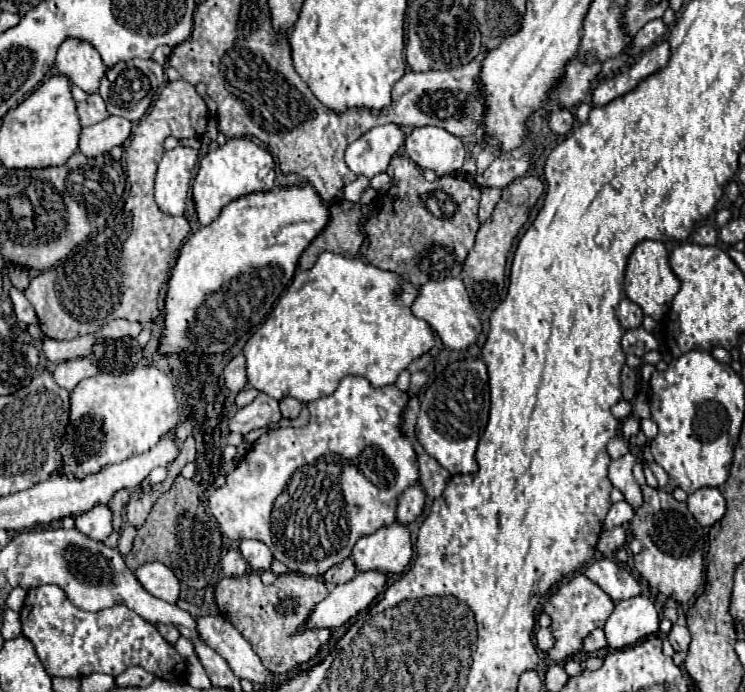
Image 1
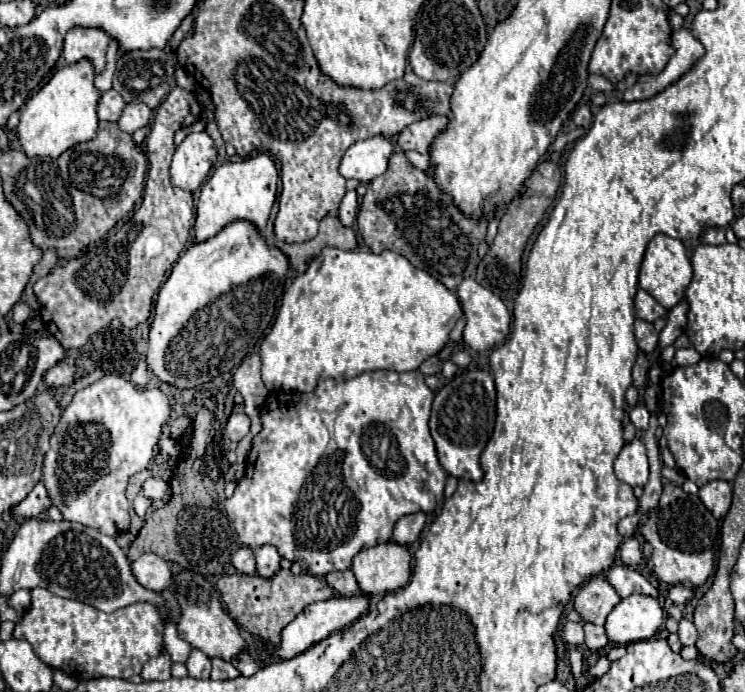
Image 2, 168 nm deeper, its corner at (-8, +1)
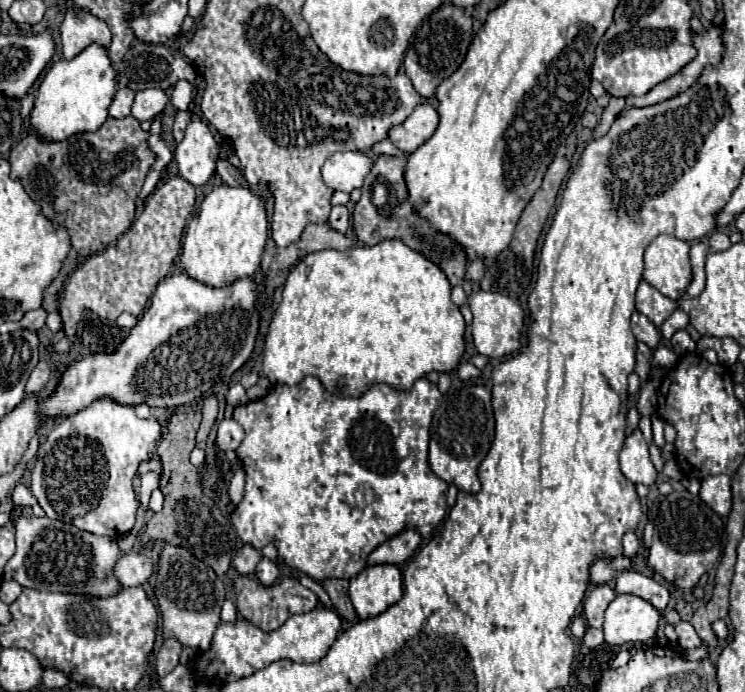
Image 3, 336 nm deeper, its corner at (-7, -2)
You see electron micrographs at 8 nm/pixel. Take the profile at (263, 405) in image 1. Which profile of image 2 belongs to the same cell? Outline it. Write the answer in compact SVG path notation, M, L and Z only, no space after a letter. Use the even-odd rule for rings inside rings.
M232 414L226 424L226 434L232 442L240 442L248 434L248 428L250 428L250 420L246 414Z

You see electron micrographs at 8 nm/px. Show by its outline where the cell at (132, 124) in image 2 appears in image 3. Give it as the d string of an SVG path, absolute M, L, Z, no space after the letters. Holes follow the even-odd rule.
M141 89L137 91L135 95L135 103L133 103L133 109L131 109L131 115L137 117L139 121L147 121L147 119L153 119L155 115L159 115L165 105L167 105L169 97L163 89Z

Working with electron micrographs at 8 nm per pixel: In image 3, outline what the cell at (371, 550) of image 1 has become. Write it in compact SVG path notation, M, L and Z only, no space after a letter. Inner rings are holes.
M373 565L351 579L349 597L359 619L371 619L403 597L401 571L395 565Z

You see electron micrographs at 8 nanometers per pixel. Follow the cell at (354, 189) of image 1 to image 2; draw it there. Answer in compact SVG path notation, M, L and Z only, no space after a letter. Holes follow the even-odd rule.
M350 190L350 192L346 192L346 196L340 204L338 216L344 222L344 226L352 226L356 220L356 214L358 214L358 194L356 194L356 190Z

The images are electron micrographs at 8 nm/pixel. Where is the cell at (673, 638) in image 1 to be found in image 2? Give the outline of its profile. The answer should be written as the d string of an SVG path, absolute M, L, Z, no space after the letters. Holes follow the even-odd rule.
M682 618L682 620L680 620L680 628L678 628L678 638L680 638L682 646L694 646L696 640L698 640L698 630L696 630L696 626L694 626L690 620Z

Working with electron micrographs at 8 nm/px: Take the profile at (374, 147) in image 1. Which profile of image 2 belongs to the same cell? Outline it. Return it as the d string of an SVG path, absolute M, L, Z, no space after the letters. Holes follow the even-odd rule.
M376 134L368 140L360 140L344 152L340 174L344 178L356 178L366 184L388 170L388 160L392 152L394 142L382 134Z

